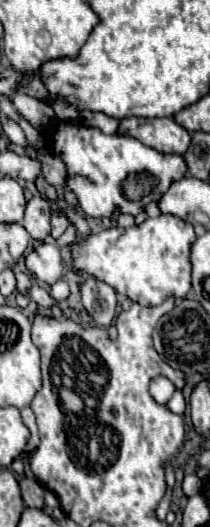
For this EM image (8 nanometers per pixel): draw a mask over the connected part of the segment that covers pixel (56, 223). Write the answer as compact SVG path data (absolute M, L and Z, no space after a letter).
M53 209L53 215L51 215L51 237L53 239L59 239L61 233L71 225L71 221L65 217L65 215L59 215L55 209Z

